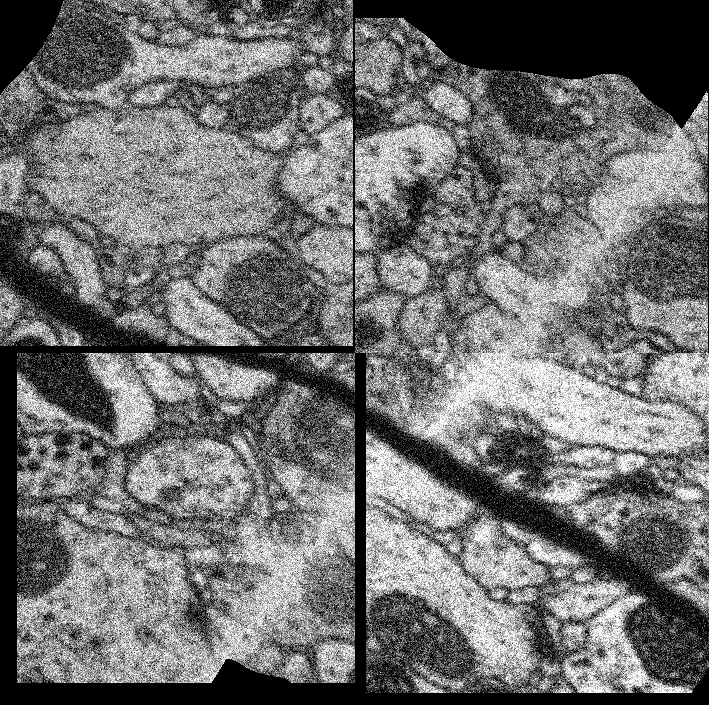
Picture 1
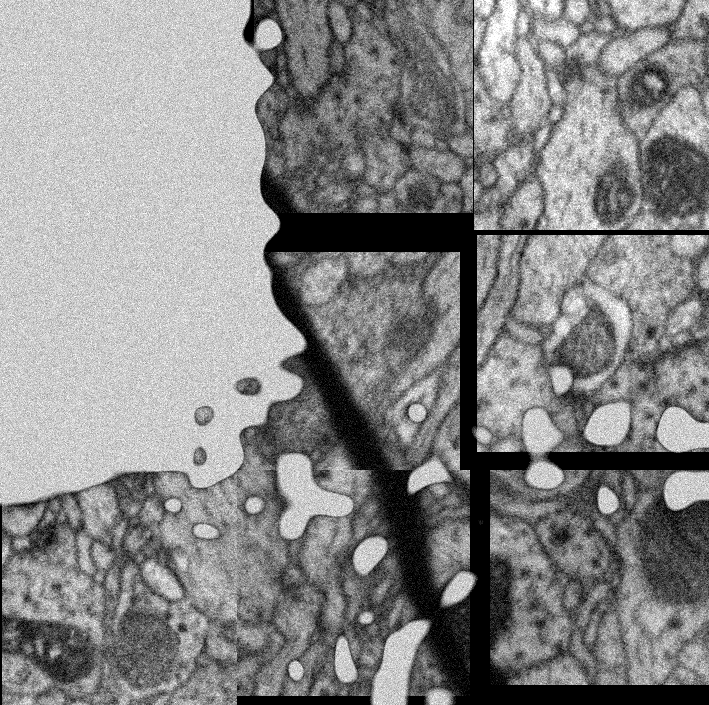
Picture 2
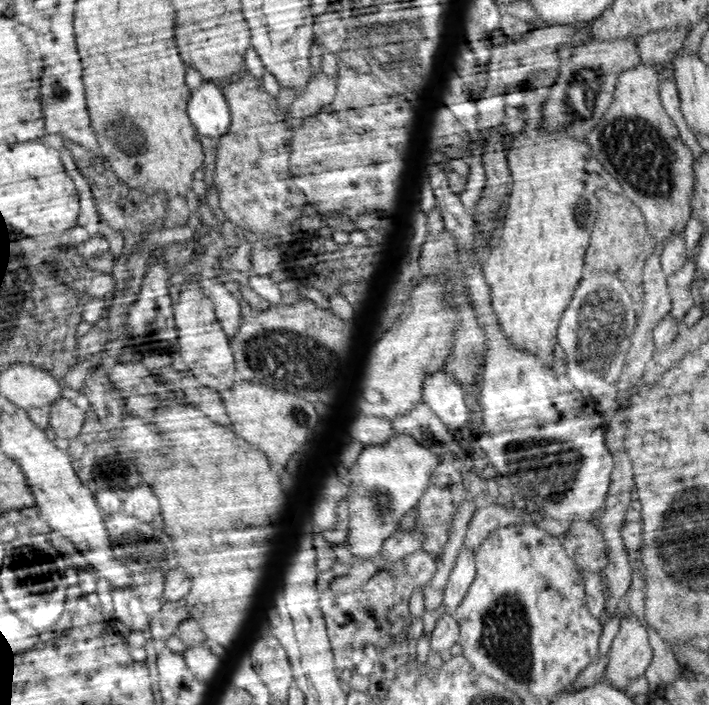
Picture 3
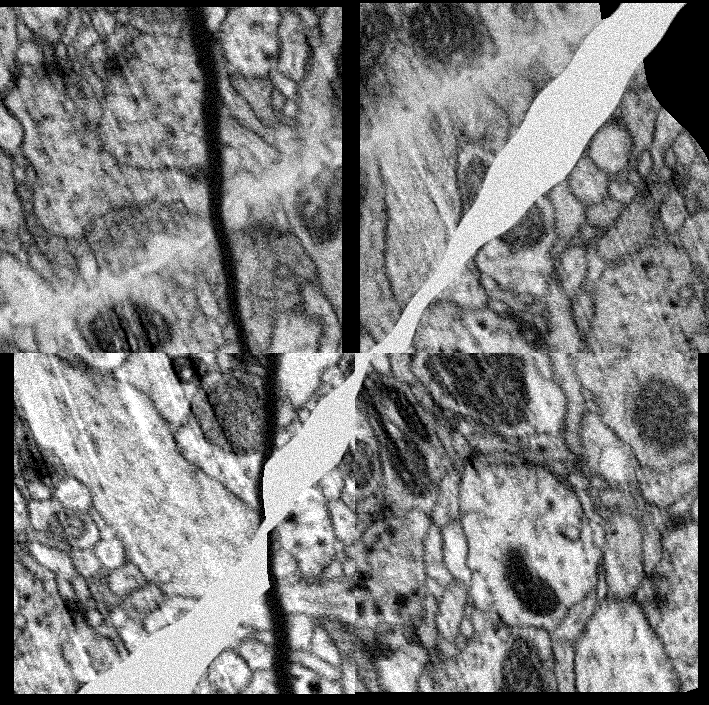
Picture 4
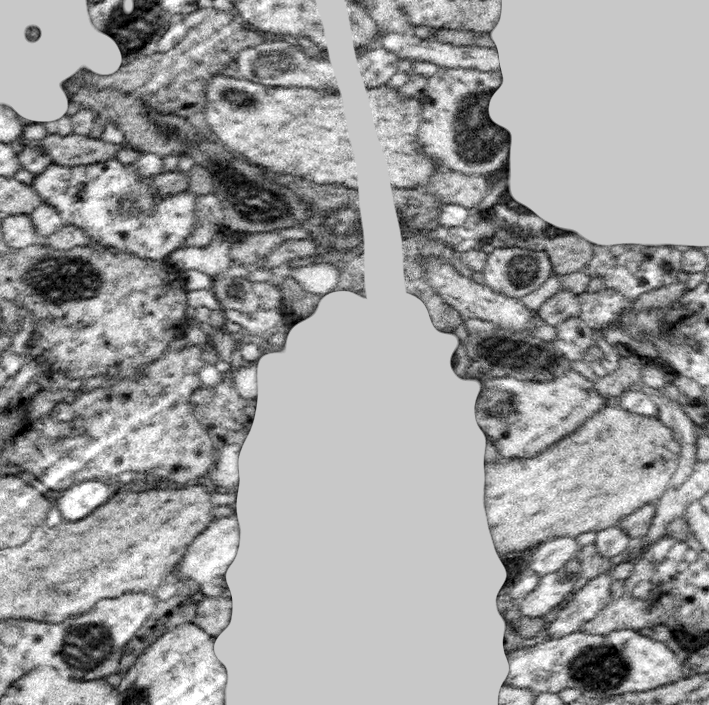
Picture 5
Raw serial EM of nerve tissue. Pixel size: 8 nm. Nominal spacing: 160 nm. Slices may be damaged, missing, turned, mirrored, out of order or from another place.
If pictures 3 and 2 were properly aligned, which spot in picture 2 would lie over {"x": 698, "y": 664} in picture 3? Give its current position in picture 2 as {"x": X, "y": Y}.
{"x": 668, "y": 670}

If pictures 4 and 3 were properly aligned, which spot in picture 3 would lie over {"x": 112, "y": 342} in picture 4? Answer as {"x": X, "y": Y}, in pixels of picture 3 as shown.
{"x": 255, "y": 362}

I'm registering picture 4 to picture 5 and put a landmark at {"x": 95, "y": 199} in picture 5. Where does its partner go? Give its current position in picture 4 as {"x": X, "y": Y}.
{"x": 246, "y": 50}

